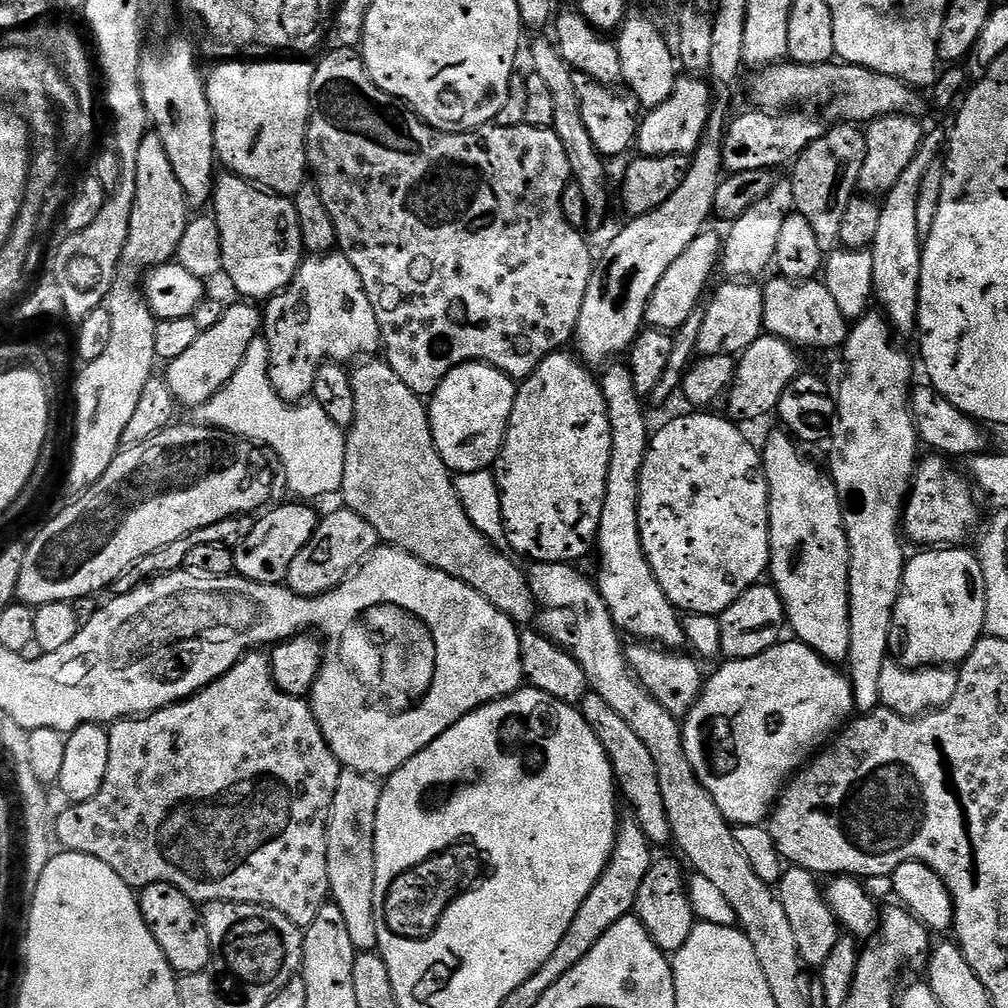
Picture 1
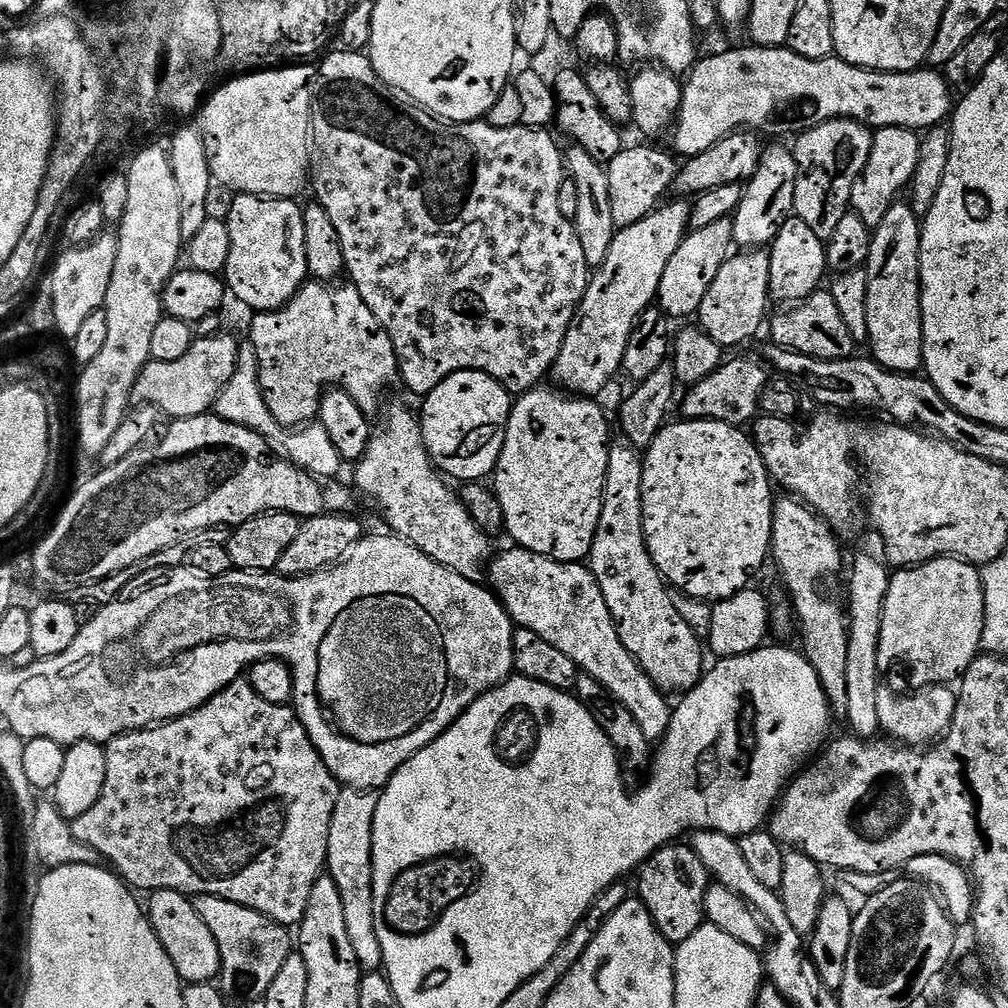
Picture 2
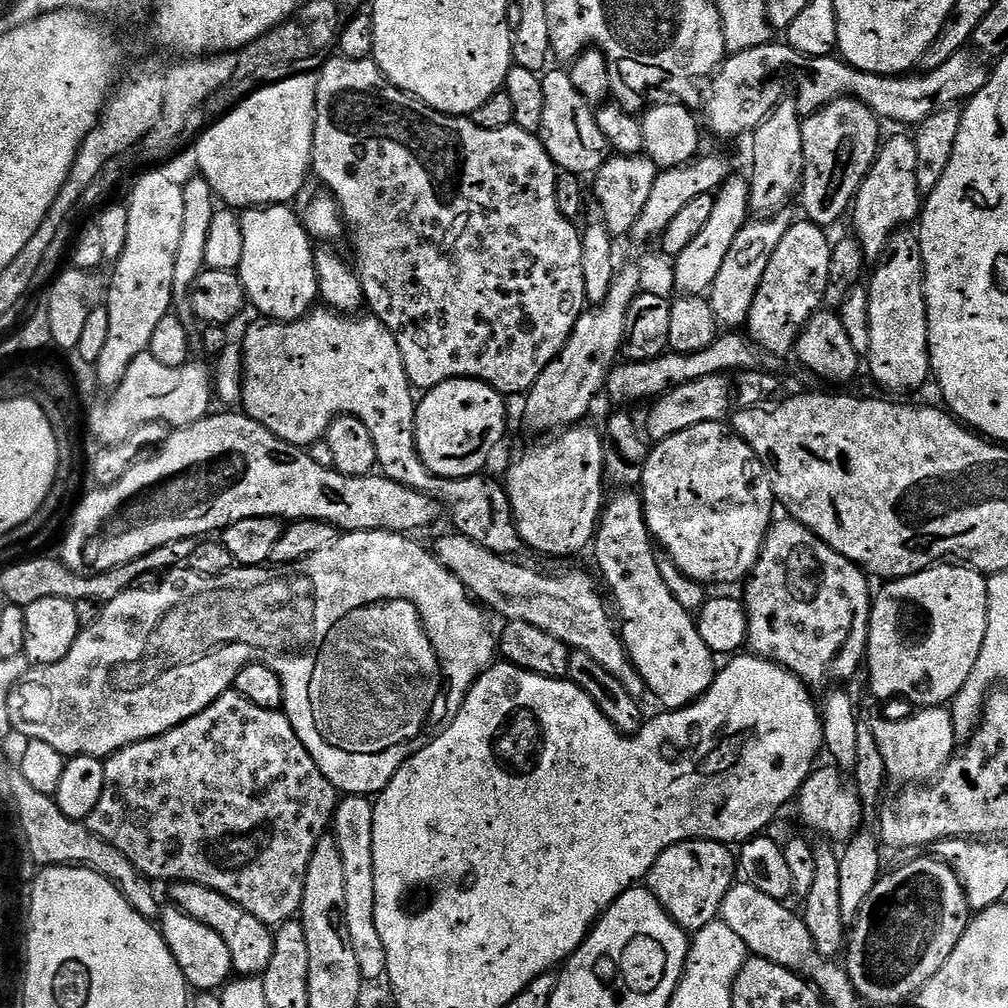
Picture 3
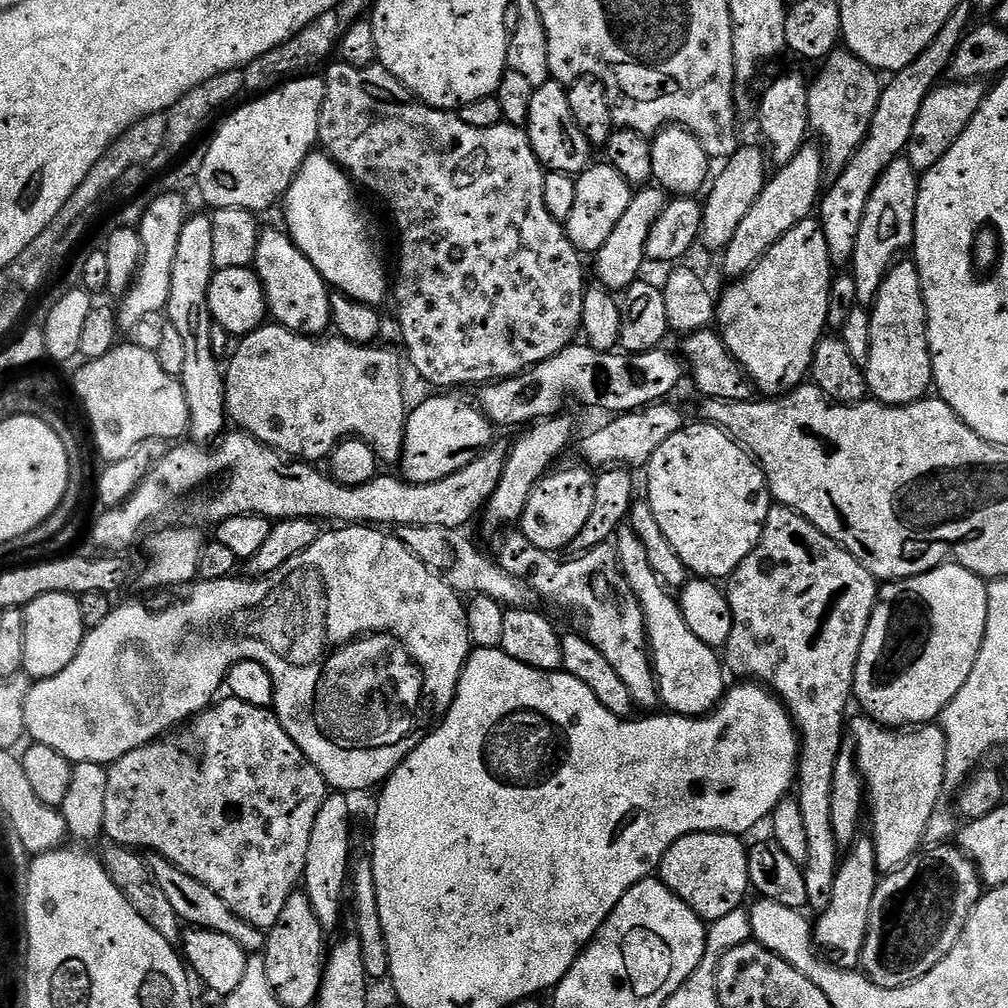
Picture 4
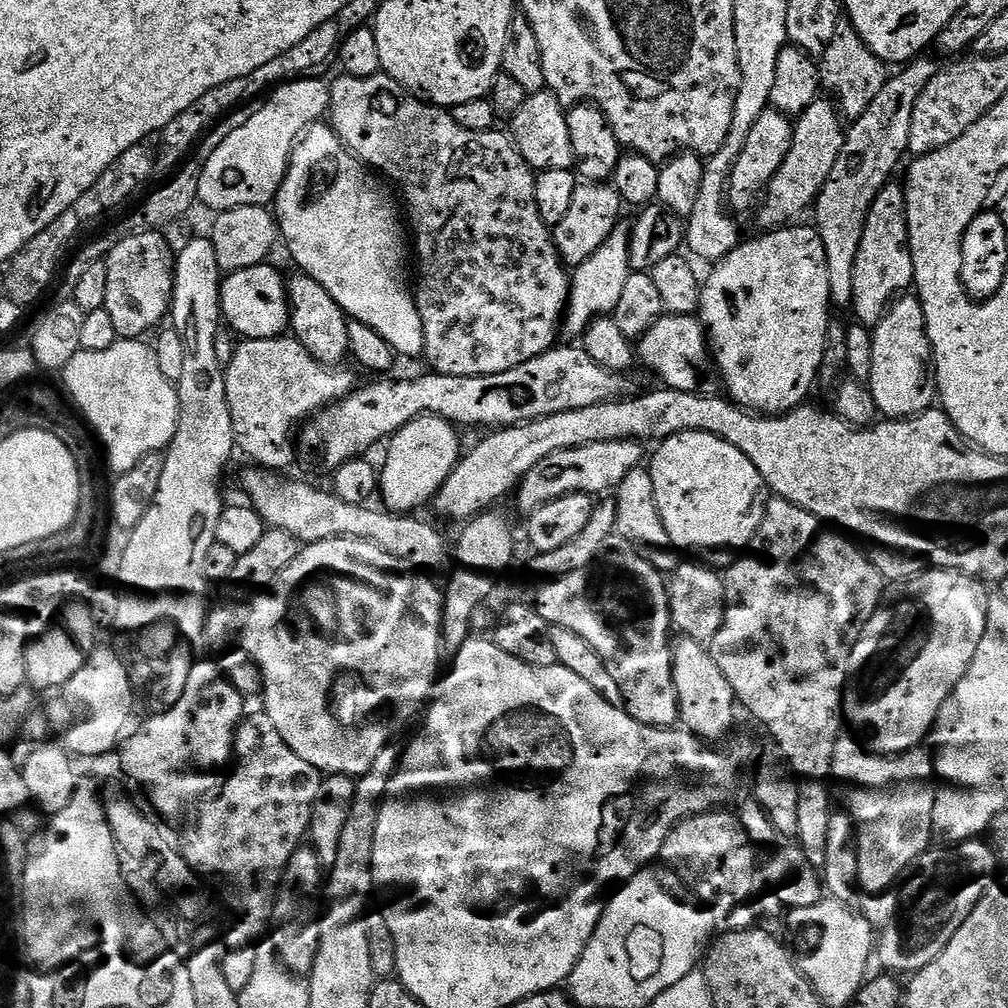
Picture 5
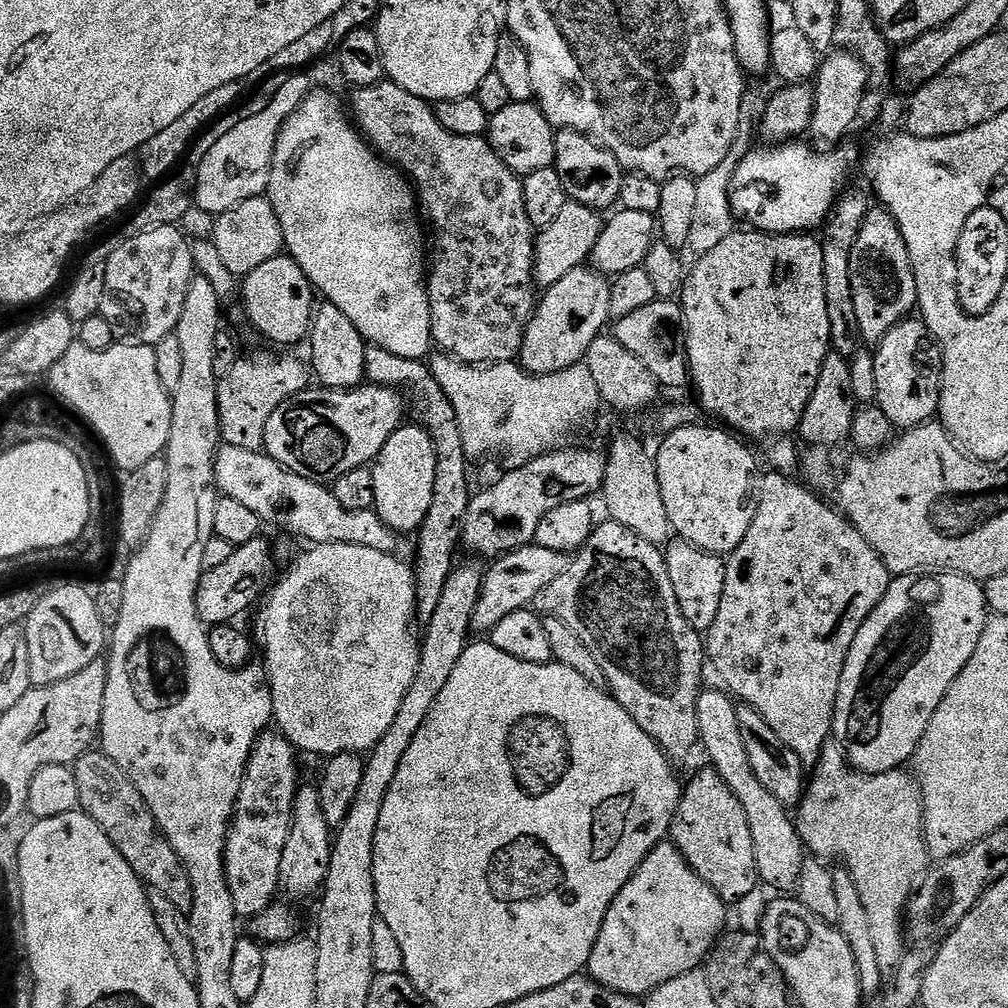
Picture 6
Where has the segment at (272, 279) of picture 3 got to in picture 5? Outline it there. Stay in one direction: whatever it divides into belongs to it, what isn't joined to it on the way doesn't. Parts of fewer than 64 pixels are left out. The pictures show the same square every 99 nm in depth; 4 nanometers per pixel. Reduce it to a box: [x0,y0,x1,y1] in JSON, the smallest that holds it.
[288,274,350,366]

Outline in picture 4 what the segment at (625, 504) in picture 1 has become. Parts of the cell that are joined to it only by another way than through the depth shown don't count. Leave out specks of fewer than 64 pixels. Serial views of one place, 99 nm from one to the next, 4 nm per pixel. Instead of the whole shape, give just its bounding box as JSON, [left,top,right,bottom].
[614,526,726,716]

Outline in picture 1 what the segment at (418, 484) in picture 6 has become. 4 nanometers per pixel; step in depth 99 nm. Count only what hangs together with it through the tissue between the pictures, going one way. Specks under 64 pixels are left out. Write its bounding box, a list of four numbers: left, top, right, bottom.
[428,364,517,474]

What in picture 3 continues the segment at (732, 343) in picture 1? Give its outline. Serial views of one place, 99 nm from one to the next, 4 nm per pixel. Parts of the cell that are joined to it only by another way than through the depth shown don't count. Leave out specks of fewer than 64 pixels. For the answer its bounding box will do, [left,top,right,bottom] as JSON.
[710,210,794,330]

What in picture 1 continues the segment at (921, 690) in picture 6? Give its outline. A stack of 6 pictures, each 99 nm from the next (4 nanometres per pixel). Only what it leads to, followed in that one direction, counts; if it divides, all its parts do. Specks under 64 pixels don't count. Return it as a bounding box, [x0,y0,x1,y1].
[892,546,986,668]

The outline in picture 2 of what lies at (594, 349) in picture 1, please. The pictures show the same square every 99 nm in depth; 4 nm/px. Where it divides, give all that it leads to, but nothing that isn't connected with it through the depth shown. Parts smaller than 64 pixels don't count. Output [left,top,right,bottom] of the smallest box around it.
[551,198,692,398]

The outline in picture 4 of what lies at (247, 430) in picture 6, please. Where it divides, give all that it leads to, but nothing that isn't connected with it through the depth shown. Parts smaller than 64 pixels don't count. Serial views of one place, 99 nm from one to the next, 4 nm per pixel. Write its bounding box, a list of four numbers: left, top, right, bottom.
[226,322,410,465]

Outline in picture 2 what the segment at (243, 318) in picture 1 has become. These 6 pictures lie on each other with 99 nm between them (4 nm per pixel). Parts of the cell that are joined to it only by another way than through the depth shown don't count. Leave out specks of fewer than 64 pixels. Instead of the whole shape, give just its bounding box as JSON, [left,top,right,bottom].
[131,335,241,420]

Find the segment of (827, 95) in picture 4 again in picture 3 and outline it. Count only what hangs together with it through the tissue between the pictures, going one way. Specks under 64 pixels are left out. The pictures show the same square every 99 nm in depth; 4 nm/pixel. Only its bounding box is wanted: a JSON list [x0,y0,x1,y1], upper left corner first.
[798,96,882,229]

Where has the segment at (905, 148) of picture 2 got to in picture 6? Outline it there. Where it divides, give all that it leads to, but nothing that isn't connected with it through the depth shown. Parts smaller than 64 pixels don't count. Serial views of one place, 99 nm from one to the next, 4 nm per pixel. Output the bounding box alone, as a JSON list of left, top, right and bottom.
[850,206,917,346]

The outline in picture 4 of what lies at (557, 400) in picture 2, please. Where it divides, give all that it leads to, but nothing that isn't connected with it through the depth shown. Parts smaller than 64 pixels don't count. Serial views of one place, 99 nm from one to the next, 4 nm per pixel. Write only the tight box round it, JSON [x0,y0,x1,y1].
[518,467,596,554]

